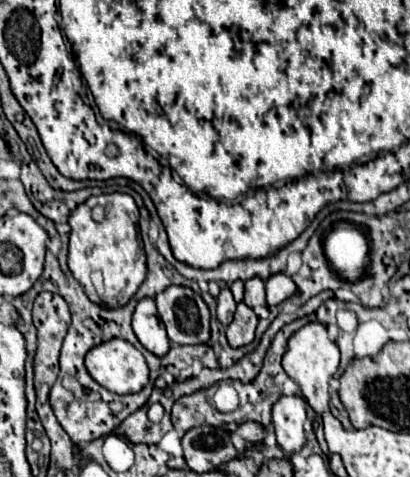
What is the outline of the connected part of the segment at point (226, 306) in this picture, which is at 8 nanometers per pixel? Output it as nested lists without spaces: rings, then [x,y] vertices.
[[[222,285],[222,291],[220,291],[220,295],[216,299],[218,299],[218,309],[216,309],[218,319],[220,319],[222,325],[228,325],[232,321],[232,317],[234,317],[234,311],[236,311],[236,301],[232,297],[230,287]]]

